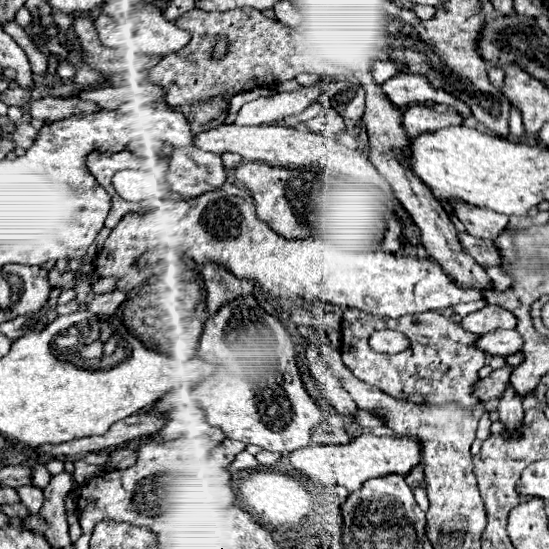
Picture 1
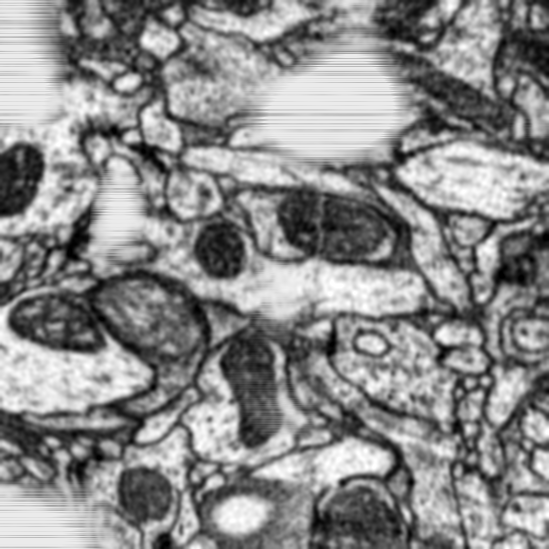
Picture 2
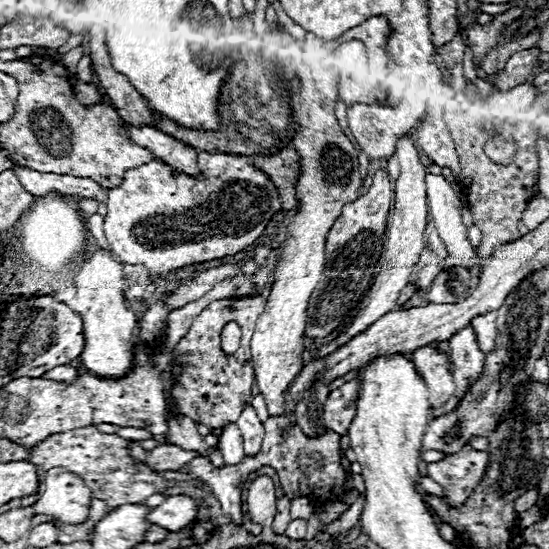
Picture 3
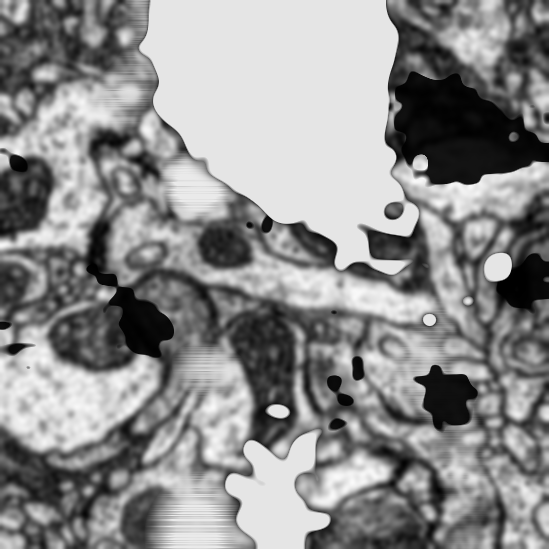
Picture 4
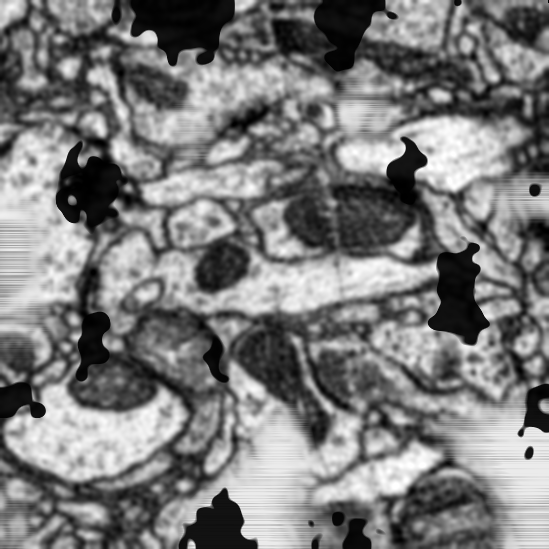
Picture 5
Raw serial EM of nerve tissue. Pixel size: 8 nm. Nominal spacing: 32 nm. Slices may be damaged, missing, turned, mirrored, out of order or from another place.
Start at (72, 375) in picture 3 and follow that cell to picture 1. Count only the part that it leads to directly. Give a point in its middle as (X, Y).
(421, 495)

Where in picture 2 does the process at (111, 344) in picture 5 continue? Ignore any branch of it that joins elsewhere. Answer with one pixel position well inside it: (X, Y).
(80, 284)

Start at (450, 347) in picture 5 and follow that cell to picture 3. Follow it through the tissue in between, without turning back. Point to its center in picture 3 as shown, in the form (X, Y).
(211, 389)

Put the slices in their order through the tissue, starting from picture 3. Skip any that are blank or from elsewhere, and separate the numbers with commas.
3, 1, 2, 4, 5

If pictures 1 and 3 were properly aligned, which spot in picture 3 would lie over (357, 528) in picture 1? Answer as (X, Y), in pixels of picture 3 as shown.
(29, 310)

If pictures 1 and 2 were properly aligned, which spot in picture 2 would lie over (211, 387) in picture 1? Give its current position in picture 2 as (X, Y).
(198, 413)

